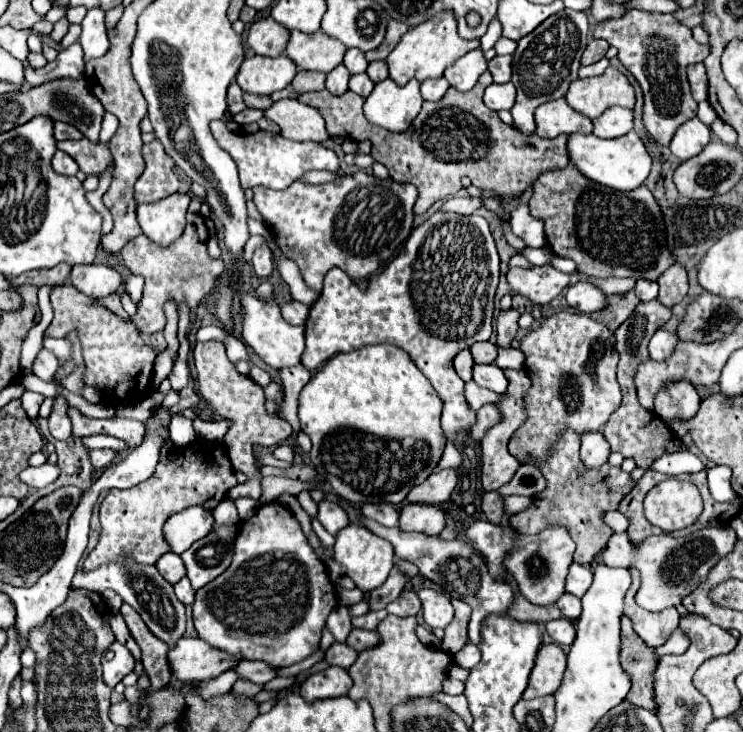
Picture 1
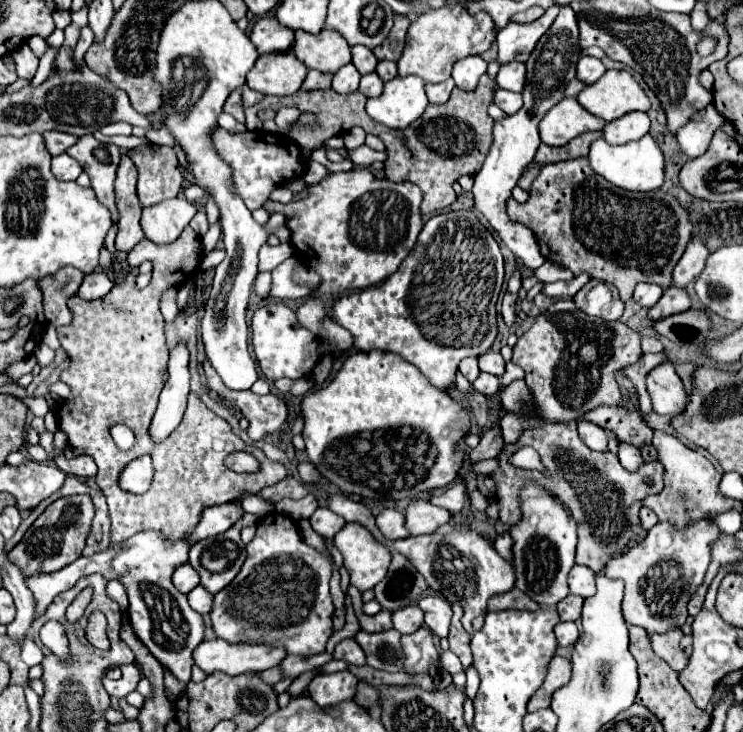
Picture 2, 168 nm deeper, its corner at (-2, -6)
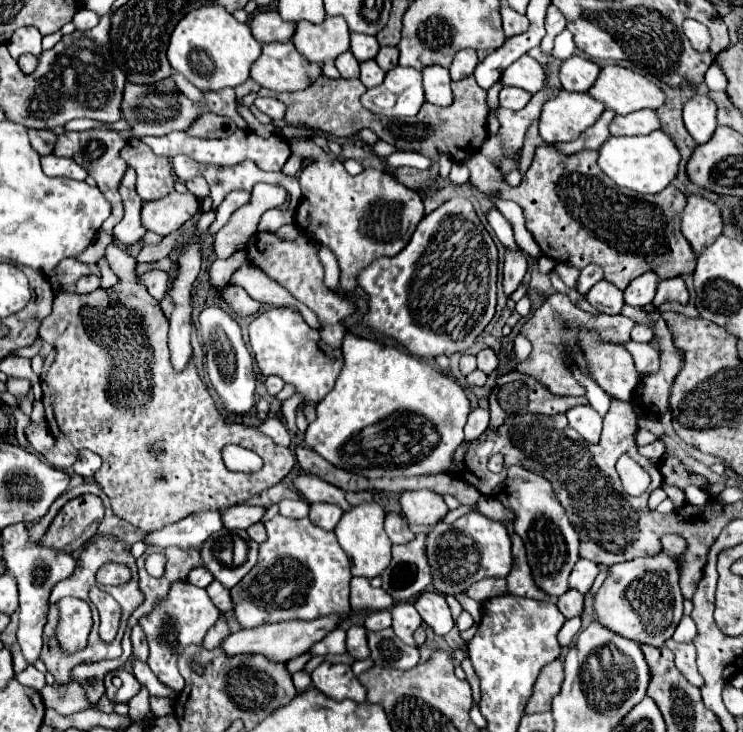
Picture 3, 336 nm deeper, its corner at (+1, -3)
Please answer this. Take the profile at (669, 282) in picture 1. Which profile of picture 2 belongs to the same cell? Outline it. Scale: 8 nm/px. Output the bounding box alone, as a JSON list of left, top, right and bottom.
[672,237,710,287]

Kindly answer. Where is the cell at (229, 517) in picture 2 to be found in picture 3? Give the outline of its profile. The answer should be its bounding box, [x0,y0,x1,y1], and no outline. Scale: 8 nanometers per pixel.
[221,504,265,530]

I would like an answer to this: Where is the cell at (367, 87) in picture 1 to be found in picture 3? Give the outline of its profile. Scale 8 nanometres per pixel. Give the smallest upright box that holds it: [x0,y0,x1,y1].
[359,60,385,88]

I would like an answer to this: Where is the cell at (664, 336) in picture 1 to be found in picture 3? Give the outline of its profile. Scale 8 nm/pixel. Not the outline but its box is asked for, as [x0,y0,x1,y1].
[631,324,655,344]

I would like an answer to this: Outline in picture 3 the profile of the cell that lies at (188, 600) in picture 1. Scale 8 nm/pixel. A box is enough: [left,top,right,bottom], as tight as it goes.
[207,582,231,612]

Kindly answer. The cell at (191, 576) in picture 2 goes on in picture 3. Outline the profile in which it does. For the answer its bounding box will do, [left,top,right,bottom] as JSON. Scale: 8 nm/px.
[187,566,213,588]

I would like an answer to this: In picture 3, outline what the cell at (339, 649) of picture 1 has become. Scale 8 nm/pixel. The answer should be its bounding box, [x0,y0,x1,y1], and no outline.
[345,626,369,660]

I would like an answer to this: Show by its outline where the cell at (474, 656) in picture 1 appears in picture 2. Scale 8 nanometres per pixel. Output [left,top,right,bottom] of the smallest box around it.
[466,667,478,701]

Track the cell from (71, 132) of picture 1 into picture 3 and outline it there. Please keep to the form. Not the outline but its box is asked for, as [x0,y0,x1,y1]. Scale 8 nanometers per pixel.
[29,130,57,156]

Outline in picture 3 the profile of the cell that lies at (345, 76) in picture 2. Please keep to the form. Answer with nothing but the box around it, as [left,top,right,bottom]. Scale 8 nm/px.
[335,52,359,78]

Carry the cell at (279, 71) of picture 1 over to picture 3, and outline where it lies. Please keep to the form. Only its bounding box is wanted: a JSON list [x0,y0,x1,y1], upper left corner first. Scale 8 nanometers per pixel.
[251,42,321,92]

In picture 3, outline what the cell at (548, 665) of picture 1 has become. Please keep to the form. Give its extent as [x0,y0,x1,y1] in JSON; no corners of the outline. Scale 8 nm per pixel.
[525,660,563,714]

